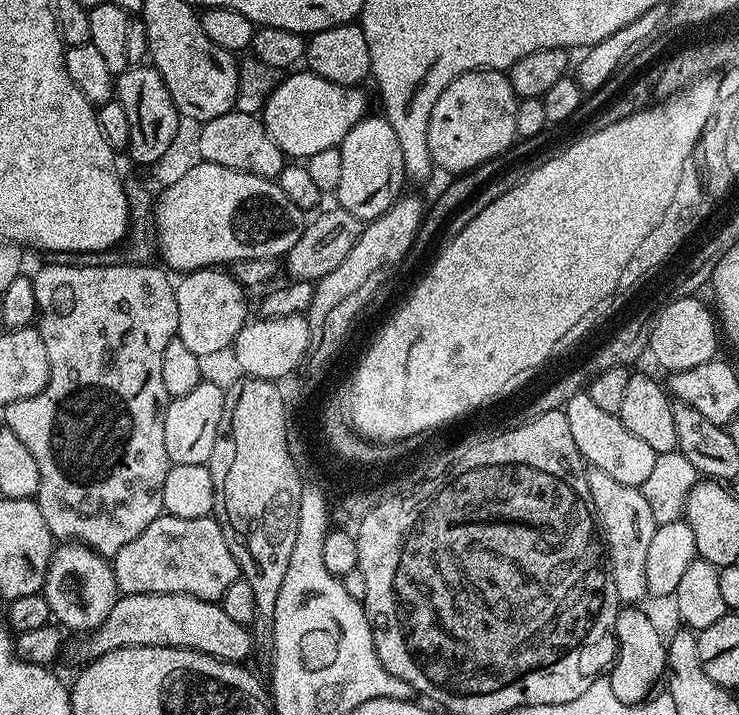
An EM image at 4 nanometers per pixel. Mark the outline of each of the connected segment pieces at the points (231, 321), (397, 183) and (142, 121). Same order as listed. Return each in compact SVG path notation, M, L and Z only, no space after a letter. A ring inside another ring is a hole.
M216 266L181 275L179 280L175 285L178 302L177 337L186 342L187 348L195 356L201 358L216 356L219 352L227 353L249 319L248 304L244 301L246 288L235 280L231 271Z
M365 115L363 120L359 120L338 146L342 154L342 178L338 181L338 190L334 196L340 199L337 200L339 207L354 214L362 222L376 220L386 214L386 210L390 210L390 206L400 199L400 187L406 184L398 134L394 134L394 126L390 126L383 115L372 115Z
M130 66L115 77L114 96L126 110L126 118L130 118L127 155L132 155L132 160L136 164L153 166L169 149L170 142L173 142L181 131L180 124L182 125L182 117L170 98L170 90L166 90L162 82L162 74L158 74L158 70L151 66Z

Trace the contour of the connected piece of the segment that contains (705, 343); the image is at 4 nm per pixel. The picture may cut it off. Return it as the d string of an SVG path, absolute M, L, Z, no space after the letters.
M699 295L678 298L677 301L670 303L670 306L666 307L666 310L659 316L658 322L655 323L654 332L650 336L648 352L651 358L653 356L668 371L668 374L675 374L682 370L694 370L694 366L702 366L702 362L717 359L716 347L720 344L719 338L716 337L716 330L718 334L718 320L713 309L711 312L700 299Z

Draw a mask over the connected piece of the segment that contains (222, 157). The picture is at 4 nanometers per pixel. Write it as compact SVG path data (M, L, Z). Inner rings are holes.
M230 111L213 120L203 121L199 125L199 149L201 161L221 164L239 172L249 172L255 176L279 177L286 166L283 150L270 138L263 119L259 115L251 116L238 111Z

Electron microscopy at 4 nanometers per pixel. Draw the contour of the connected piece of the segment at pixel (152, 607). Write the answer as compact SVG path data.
M165 592L121 595L114 602L110 614L106 614L106 622L102 622L100 628L81 640L84 641L80 644L80 652L85 661L96 660L102 654L119 648L154 646L185 648L233 662L247 661L247 656L254 652L251 631L245 625L233 622L217 601Z

